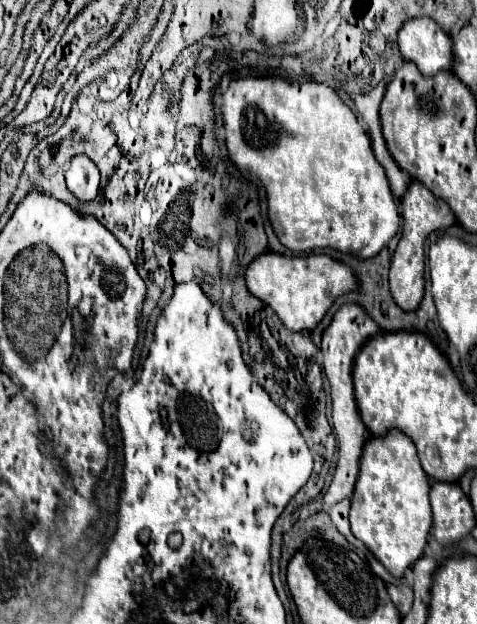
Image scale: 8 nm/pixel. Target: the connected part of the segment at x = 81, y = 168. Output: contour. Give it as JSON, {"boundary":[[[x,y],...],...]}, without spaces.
{"boundary":[[[84,155],[74,157],[66,171],[66,185],[78,201],[82,203],[92,201],[98,195],[98,187],[100,187],[98,167]]]}

